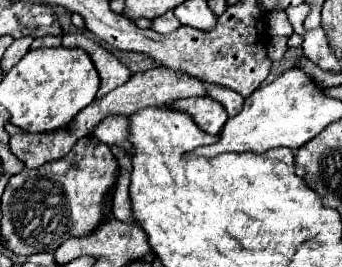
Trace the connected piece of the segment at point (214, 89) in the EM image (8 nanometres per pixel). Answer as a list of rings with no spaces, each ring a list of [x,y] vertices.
[[[209,84],[209,96],[219,100],[225,106],[229,116],[237,116],[241,112],[243,102],[245,102],[245,98],[241,94],[237,94],[235,90],[229,90],[229,88],[223,88],[217,84]]]

